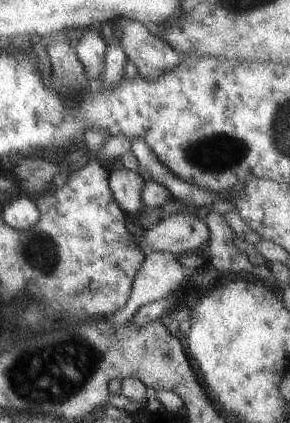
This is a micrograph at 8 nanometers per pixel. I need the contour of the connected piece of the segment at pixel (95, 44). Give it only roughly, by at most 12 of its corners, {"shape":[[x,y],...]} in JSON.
{"shape":[[92,29],[74,48],[89,82],[100,82],[107,45]]}

